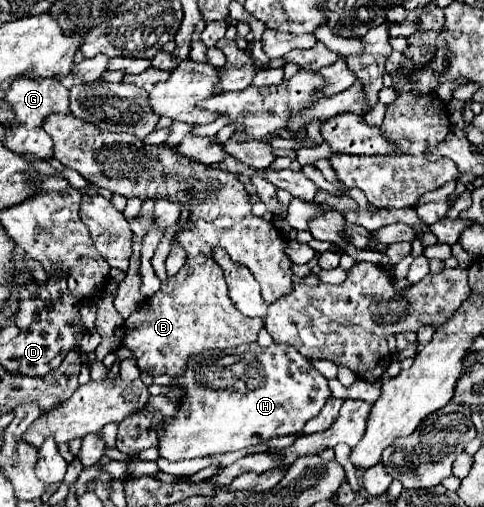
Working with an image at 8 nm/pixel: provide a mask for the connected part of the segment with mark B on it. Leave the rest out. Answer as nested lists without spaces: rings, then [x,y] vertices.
[[[50,113],[50,117],[46,117],[42,127],[46,129],[46,133],[54,141],[54,159],[58,159],[68,169],[78,171],[88,183],[92,183],[100,189],[108,189],[112,193],[124,195],[124,197],[138,197],[138,199],[166,197],[166,199],[178,201],[184,209],[190,211],[188,219],[196,225],[194,231],[180,231],[173,238],[173,241],[186,251],[186,263],[178,271],[178,275],[168,277],[168,281],[162,283],[158,293],[154,297],[144,299],[138,305],[138,309],[124,321],[122,345],[132,351],[132,357],[136,359],[136,365],[140,371],[148,371],[150,375],[178,377],[184,373],[186,361],[196,353],[202,353],[206,349],[238,347],[242,343],[250,343],[250,341],[258,339],[258,331],[264,327],[264,321],[260,317],[256,317],[256,319],[250,319],[250,323],[242,323],[242,313],[232,305],[232,301],[228,297],[222,267],[214,261],[212,251],[224,249],[232,261],[246,265],[252,271],[254,279],[260,283],[262,297],[266,303],[274,303],[278,297],[282,297],[294,289],[292,261],[284,253],[286,241],[282,239],[282,235],[274,227],[274,223],[252,215],[250,203],[248,203],[248,193],[244,191],[244,185],[236,179],[234,173],[214,171],[202,163],[182,159],[180,155],[176,155],[174,147],[144,145],[140,139],[136,139],[134,135],[128,135],[128,133],[100,131],[96,125],[82,121],[82,119],[74,117],[72,113],[66,113],[66,115]]]

